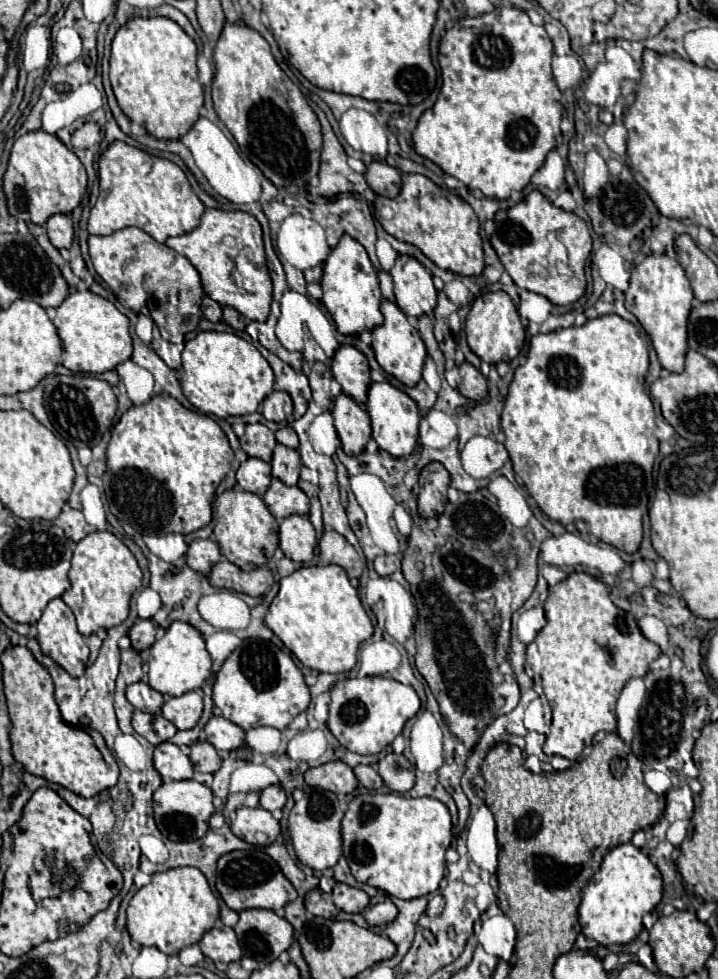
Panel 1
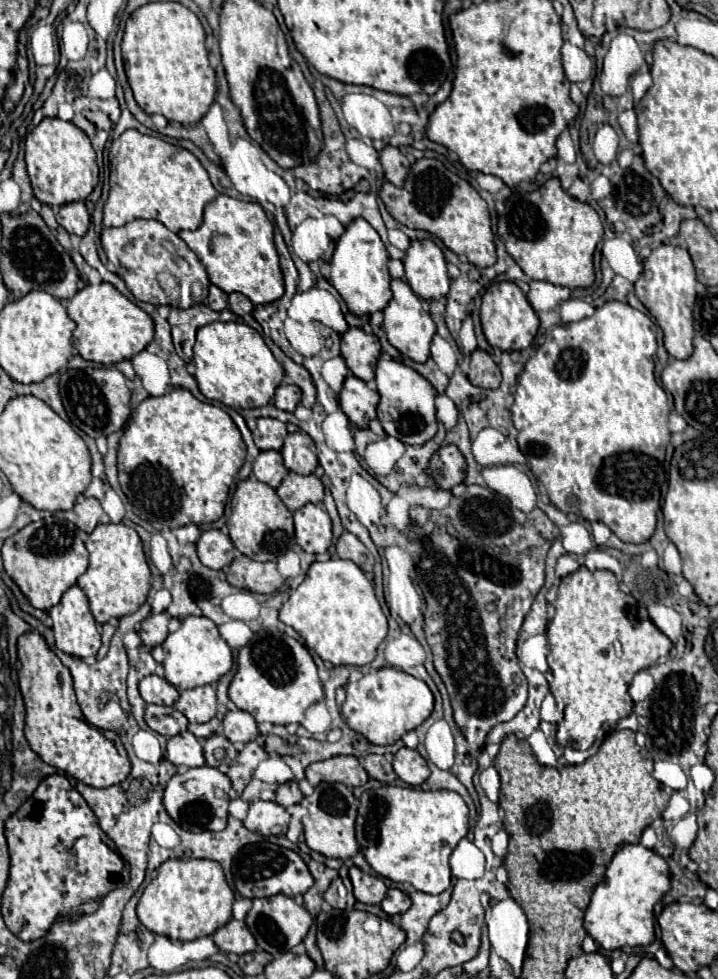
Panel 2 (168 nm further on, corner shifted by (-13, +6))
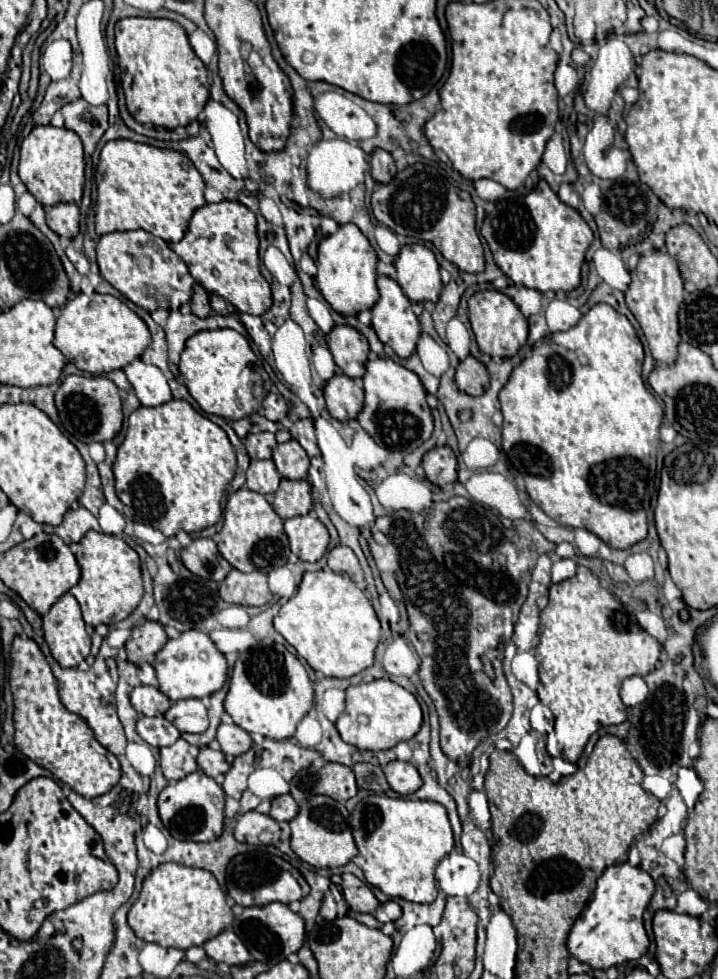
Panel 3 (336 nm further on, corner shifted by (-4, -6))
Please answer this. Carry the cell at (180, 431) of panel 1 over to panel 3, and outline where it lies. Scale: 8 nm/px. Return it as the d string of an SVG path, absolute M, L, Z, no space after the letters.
M171 399L159 407L139 407L131 413L125 441L121 443L113 463L113 473L117 481L117 495L131 509L133 521L151 525L163 535L173 537L181 529L195 533L219 521L223 513L221 499L235 477L235 467L235 449L229 443L227 433L205 415L197 413L187 401Z

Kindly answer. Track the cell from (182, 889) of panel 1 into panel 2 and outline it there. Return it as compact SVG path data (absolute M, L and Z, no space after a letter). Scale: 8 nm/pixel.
M168 859L160 865L156 879L144 889L136 913L140 923L156 935L166 935L172 941L194 941L212 935L232 919L232 901L234 891L216 861Z

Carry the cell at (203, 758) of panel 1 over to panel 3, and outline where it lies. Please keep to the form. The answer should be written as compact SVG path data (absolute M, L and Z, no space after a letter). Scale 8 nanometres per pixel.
M209 745L199 749L197 765L199 765L199 769L201 769L205 775L209 775L209 777L217 777L217 775L229 771L229 763L227 763L223 751L213 749L213 747L209 747Z

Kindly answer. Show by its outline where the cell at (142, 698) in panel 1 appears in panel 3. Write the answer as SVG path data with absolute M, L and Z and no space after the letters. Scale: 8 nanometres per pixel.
M151 685L135 687L131 691L131 705L139 715L147 715L147 717L163 715L171 707L169 699L157 687Z

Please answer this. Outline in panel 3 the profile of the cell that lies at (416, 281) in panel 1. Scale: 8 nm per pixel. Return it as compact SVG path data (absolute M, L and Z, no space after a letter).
M405 245L401 247L397 259L397 283L403 287L405 295L413 303L423 301L435 301L441 293L441 275L439 275L439 263L435 261L435 255L425 245Z

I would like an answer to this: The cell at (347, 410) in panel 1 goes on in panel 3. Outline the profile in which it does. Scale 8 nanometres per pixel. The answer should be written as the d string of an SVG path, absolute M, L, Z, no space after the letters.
M335 373L325 383L323 397L327 411L339 421L355 419L363 409L363 389L343 373Z

